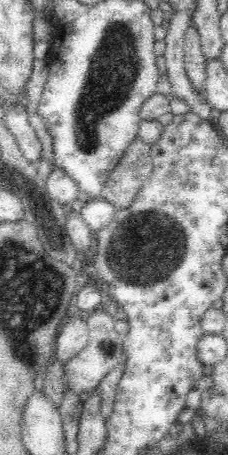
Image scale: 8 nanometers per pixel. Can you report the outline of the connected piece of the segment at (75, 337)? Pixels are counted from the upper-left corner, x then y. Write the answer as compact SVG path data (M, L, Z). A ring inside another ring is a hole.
M72 317L62 323L60 331L55 338L55 351L53 360L60 364L68 358L74 357L84 349L89 339L87 321L85 317Z

